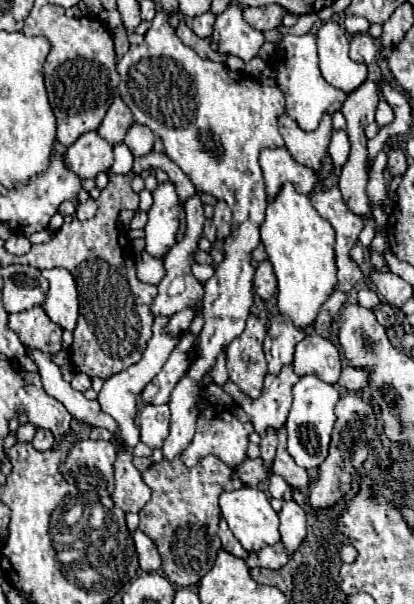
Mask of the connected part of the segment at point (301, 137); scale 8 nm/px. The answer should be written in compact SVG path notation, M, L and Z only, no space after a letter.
M287 113L279 115L277 119L279 131L285 139L285 147L289 153L303 165L319 171L321 159L327 155L327 147L331 141L331 115L323 115L317 131L301 131L297 121L291 119Z

